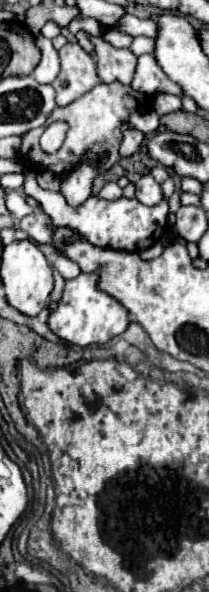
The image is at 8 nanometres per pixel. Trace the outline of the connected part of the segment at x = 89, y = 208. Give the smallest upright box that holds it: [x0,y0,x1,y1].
[21,170,169,252]

